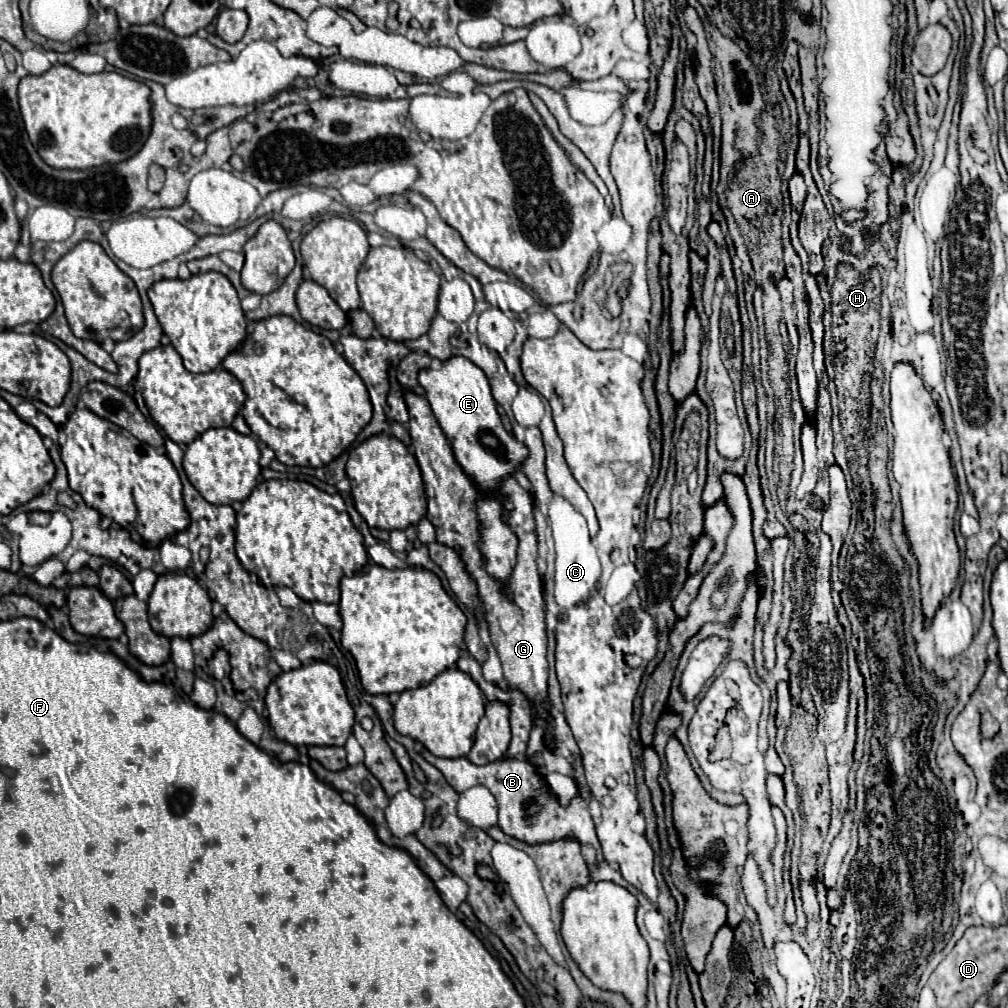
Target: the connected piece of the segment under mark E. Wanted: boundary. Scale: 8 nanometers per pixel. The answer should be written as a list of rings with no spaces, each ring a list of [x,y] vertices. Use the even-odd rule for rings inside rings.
[[[451,356],[439,370],[423,368],[419,372],[419,384],[425,390],[425,398],[429,400],[441,430],[451,440],[457,462],[481,490],[495,490],[495,484],[501,482],[503,476],[513,474],[527,458],[527,448],[519,444],[501,424],[489,378],[469,358]]]

